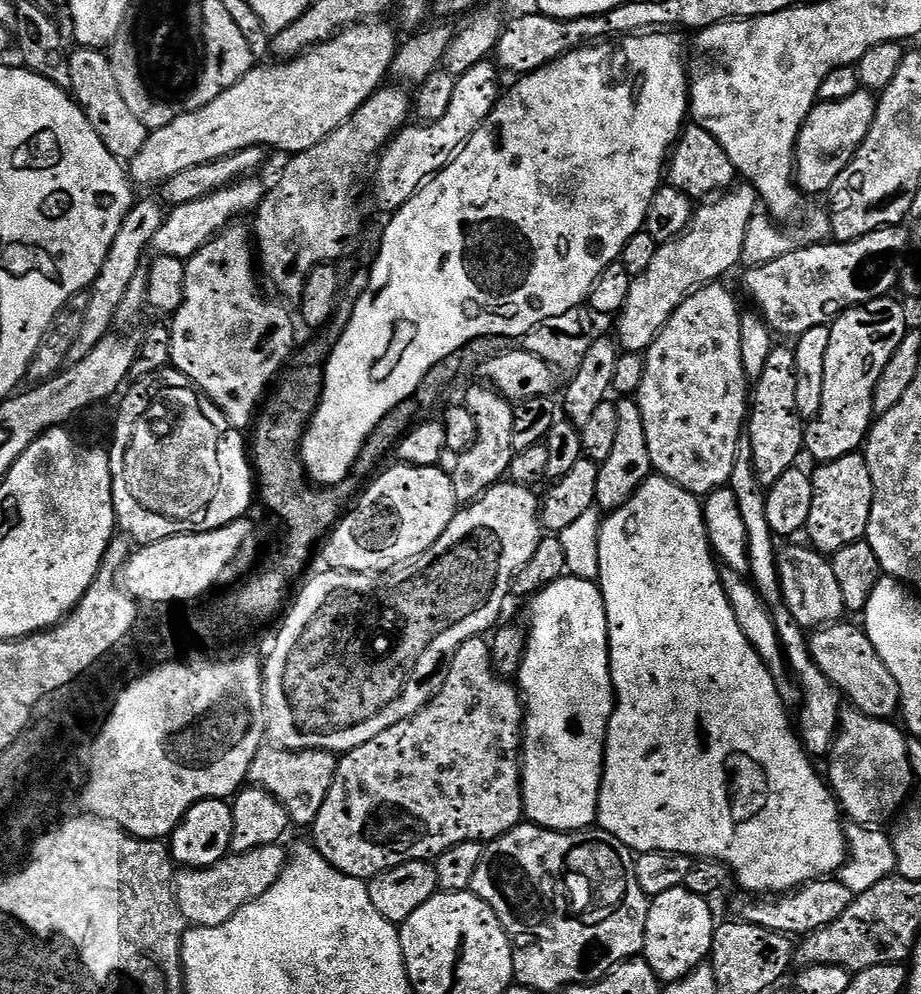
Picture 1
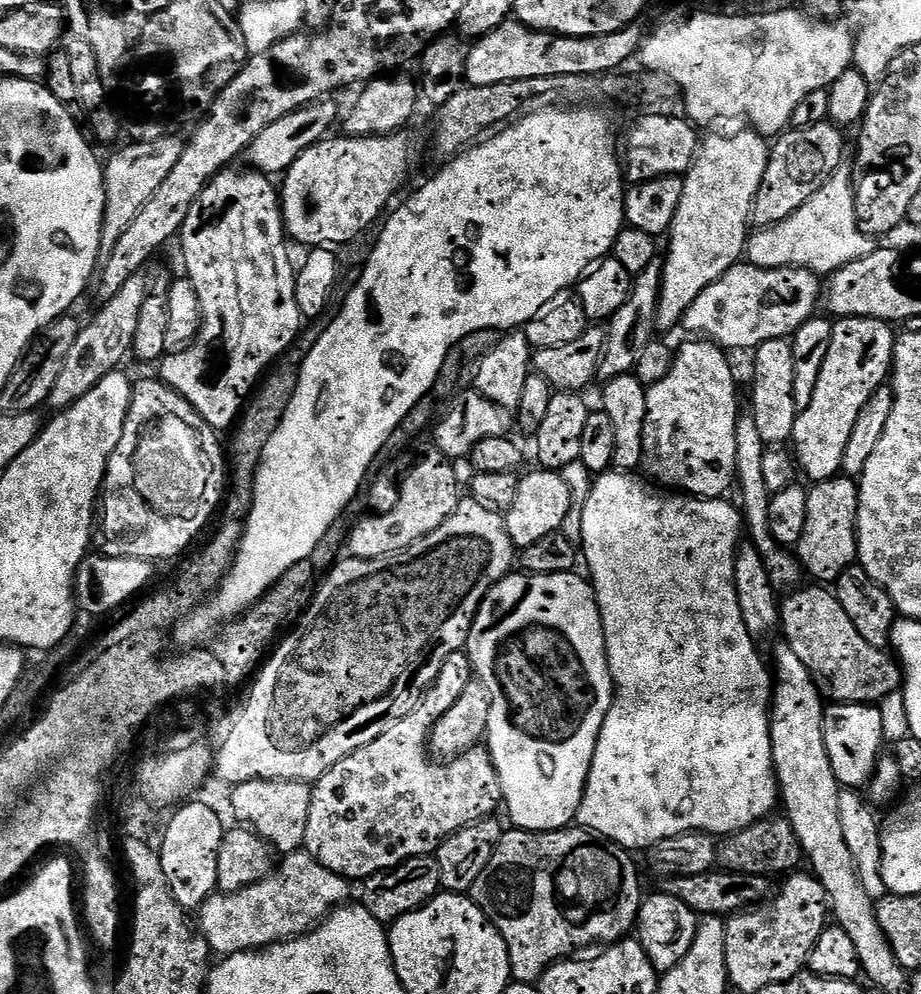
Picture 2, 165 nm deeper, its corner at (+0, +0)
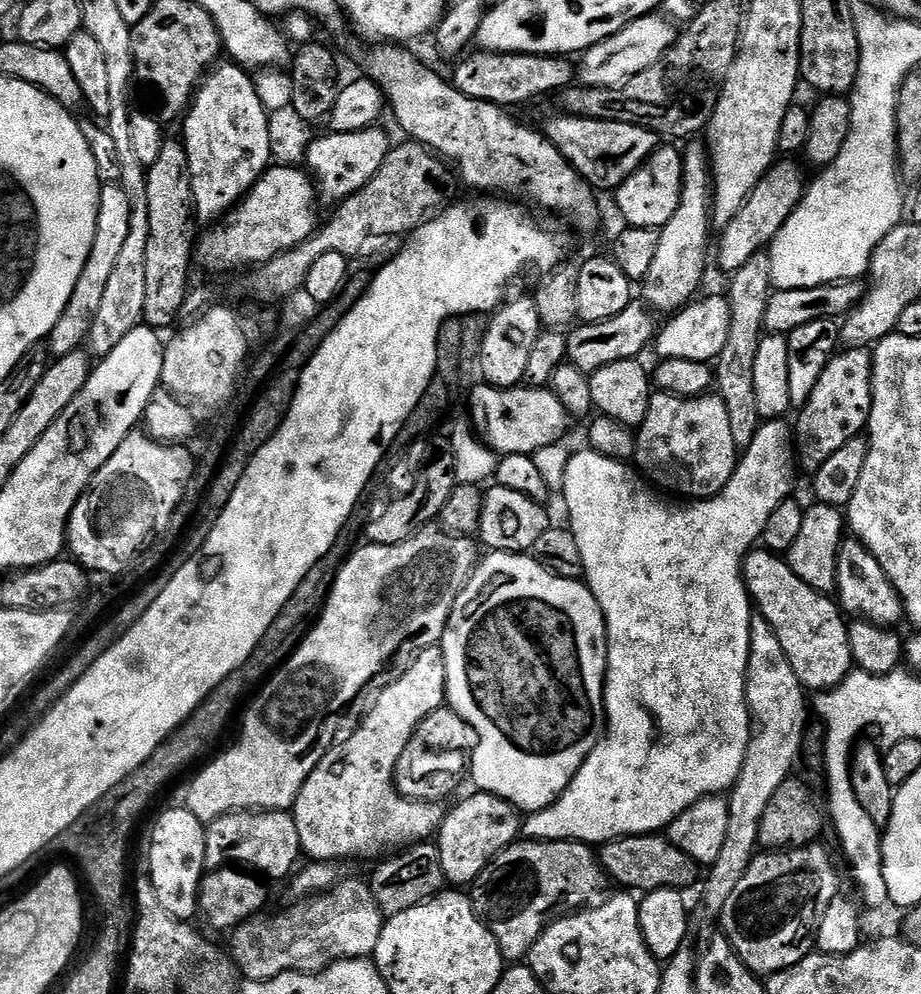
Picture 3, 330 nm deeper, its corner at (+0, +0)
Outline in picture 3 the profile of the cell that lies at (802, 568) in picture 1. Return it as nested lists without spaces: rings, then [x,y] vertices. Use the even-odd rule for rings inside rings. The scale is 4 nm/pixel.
[[[767,251],[754,254],[739,270],[731,273],[729,280],[732,281],[728,284],[726,299],[730,310],[730,328],[726,346],[722,346],[722,354],[718,354],[714,361],[714,388],[726,406],[734,442],[738,446],[747,446],[754,442],[754,434],[758,434],[762,423],[758,401],[754,398],[754,354],[758,354],[768,297],[774,291]]]

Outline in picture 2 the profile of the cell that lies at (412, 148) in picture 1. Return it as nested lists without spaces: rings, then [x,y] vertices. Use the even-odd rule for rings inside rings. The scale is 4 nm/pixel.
[[[407,131],[393,132],[390,136],[350,136],[340,134],[337,140],[325,138],[310,146],[283,173],[278,191],[280,210],[284,213],[284,231],[293,241],[308,244],[312,248],[348,244],[356,240],[376,219],[385,215],[384,207],[396,196],[396,191],[408,180],[420,148],[412,144],[408,148]]]

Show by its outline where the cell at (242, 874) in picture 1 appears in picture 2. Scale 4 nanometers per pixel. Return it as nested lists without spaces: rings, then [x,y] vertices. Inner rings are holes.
[[[308,851],[290,852],[277,863],[276,871],[271,876],[237,892],[213,892],[198,909],[198,931],[206,938],[209,949],[215,955],[217,952],[217,957],[233,956],[239,952],[255,952],[312,931],[329,912],[341,907],[349,899],[348,887],[350,884],[345,877],[326,870],[326,866],[322,866],[322,862],[315,860]]]

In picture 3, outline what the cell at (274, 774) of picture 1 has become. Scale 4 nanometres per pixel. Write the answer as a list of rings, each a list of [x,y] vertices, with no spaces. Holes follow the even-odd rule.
[[[267,810],[228,812],[225,816],[211,821],[206,828],[204,866],[208,870],[225,866],[247,866],[265,877],[273,876],[274,879],[280,880],[283,876],[288,878],[293,875],[297,867],[296,859],[301,859],[301,856],[298,826],[294,822],[291,811],[288,810],[283,812]]]

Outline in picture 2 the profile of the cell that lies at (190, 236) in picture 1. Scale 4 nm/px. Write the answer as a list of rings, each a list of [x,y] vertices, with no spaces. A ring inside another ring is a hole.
[[[143,275],[130,278],[114,298],[103,303],[100,313],[89,324],[81,327],[78,339],[70,350],[62,366],[62,374],[58,374],[58,382],[54,382],[54,390],[48,396],[47,407],[52,410],[69,408],[88,393],[106,374],[117,371],[124,359],[129,359],[134,333],[138,327],[138,314],[142,314],[142,302],[146,295],[146,280]]]

